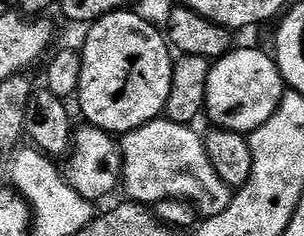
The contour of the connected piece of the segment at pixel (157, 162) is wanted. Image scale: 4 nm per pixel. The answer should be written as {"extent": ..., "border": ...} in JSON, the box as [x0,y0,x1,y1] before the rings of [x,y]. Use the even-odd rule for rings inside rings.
{"extent":[120,117,203,205],"border":[[[158,117],[140,128],[131,129],[120,138],[121,191],[130,202],[152,205],[151,203],[162,199],[163,191],[166,196],[174,198],[177,184],[185,185],[182,167],[191,167],[191,164],[194,166],[203,149],[200,134],[197,135],[191,129],[193,128],[186,124]],[[168,179],[172,182],[168,182]],[[179,179],[181,182],[178,182]]]}

